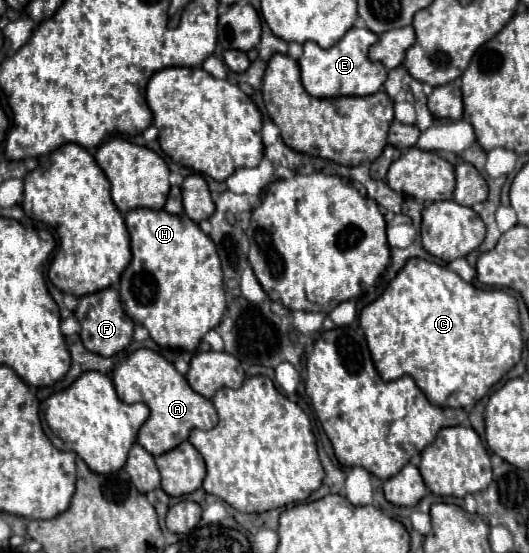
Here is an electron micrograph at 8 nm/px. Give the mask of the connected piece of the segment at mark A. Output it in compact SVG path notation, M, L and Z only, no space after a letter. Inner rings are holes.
M138 348L130 352L112 372L112 380L118 392L118 398L126 404L144 402L150 408L148 420L142 424L138 432L138 442L152 454L164 454L184 442L192 428L210 430L216 426L218 416L212 406L212 400L200 396L190 388L186 378L168 362L162 354L150 348Z

